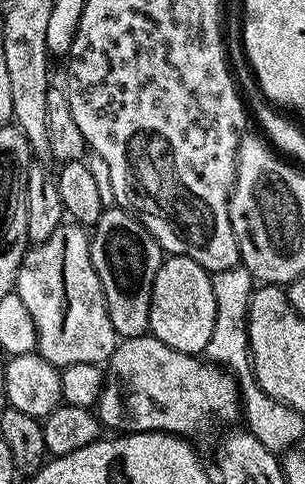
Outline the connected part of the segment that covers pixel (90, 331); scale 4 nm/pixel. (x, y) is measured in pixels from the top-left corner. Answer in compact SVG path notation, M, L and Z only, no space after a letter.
M58 229L45 243L32 246L23 256L23 264L19 267L17 294L35 322L39 337L38 354L54 367L62 369L94 363L103 365L106 364L106 359L108 362L114 356L117 336L113 329L113 321L109 321L103 286L91 264L89 243L82 230L75 229L70 235L65 229Z

